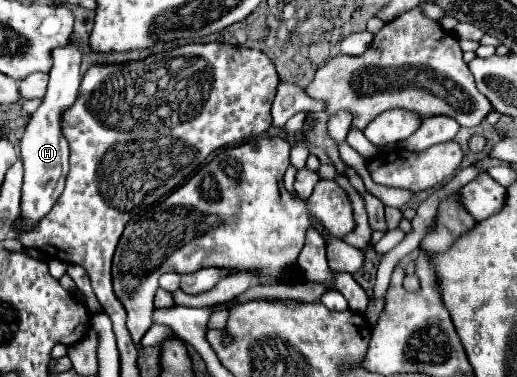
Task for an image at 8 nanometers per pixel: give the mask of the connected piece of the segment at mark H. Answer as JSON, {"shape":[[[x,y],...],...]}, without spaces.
{"shape":[[[70,42],[64,48],[56,48],[52,52],[54,66],[50,70],[48,92],[42,100],[42,106],[32,114],[26,132],[22,136],[22,162],[24,162],[24,186],[22,186],[22,226],[34,226],[44,214],[50,212],[54,202],[60,198],[64,190],[64,182],[68,176],[68,142],[60,130],[60,116],[78,96],[80,76],[80,60],[82,52],[76,42]]]}

